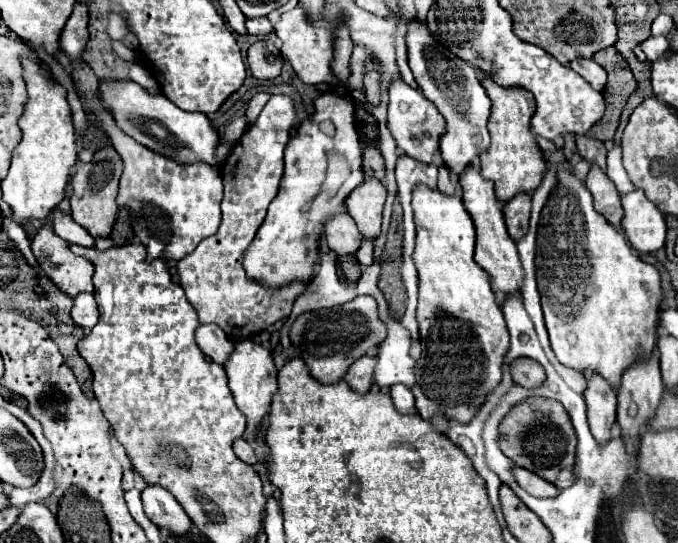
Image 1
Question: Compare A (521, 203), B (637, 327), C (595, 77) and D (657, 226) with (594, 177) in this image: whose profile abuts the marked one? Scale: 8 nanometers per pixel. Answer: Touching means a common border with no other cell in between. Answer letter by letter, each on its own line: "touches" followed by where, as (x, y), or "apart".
A: apart
B: touches (593, 205)
C: apart
D: touches (623, 211)

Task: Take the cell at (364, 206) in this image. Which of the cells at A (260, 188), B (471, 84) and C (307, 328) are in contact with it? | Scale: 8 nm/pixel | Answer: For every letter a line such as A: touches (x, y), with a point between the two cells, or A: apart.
A: apart
B: apart
C: apart

